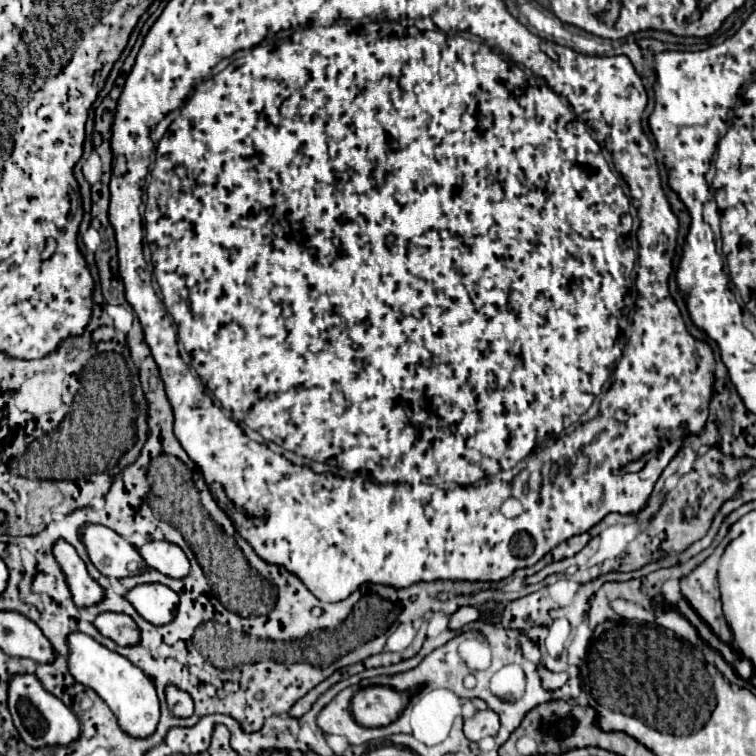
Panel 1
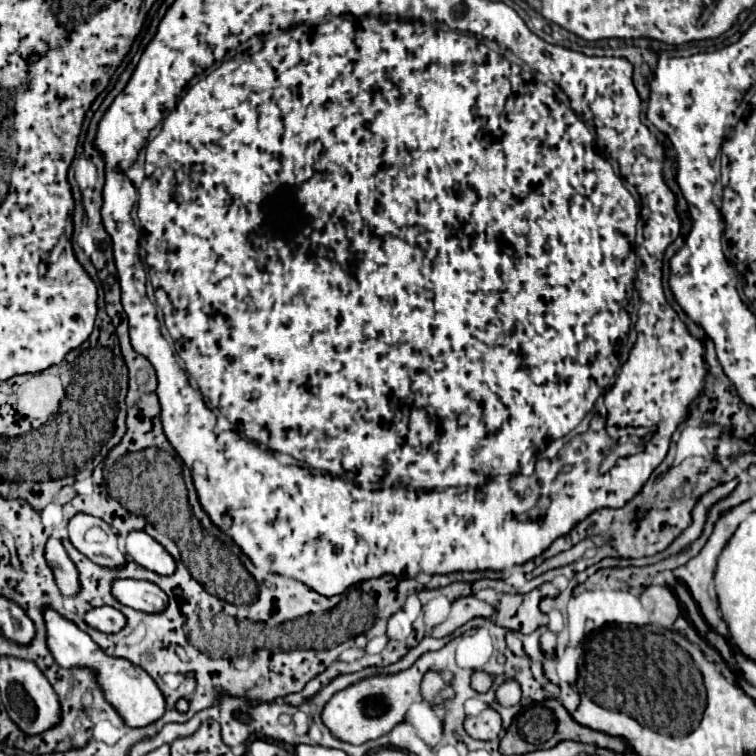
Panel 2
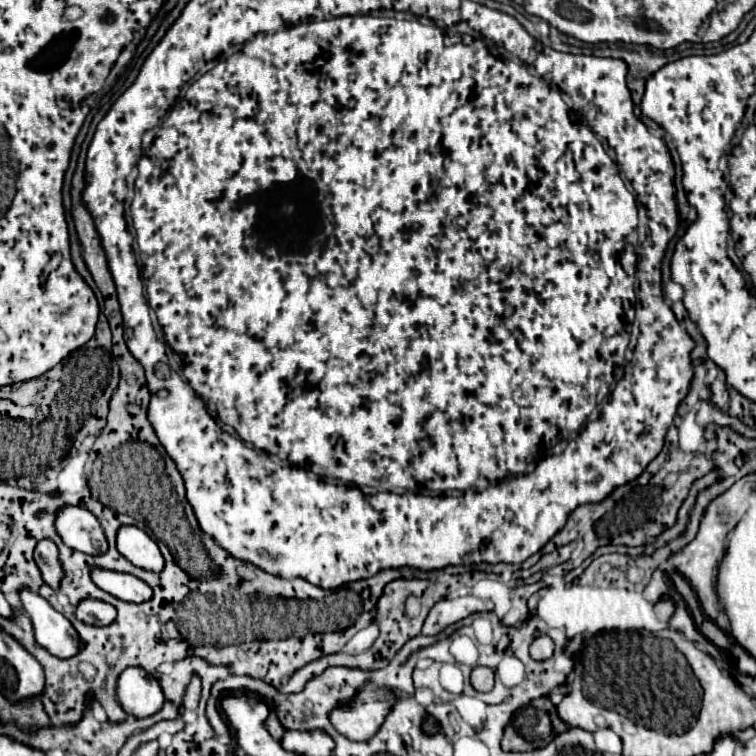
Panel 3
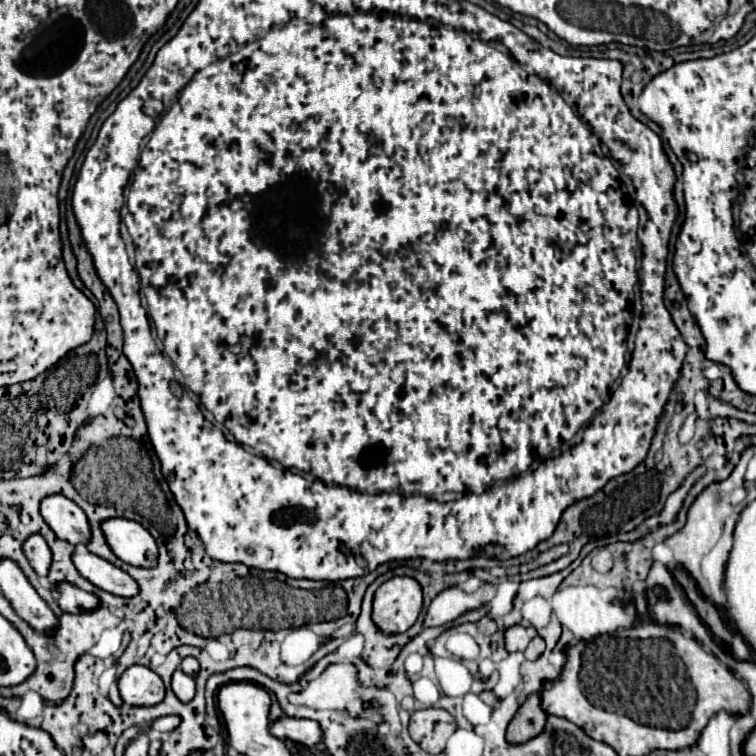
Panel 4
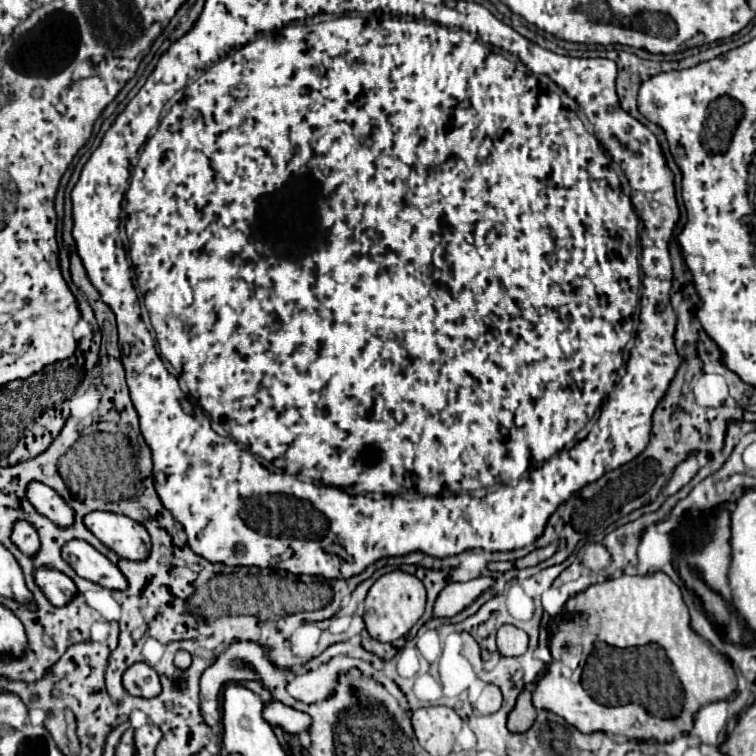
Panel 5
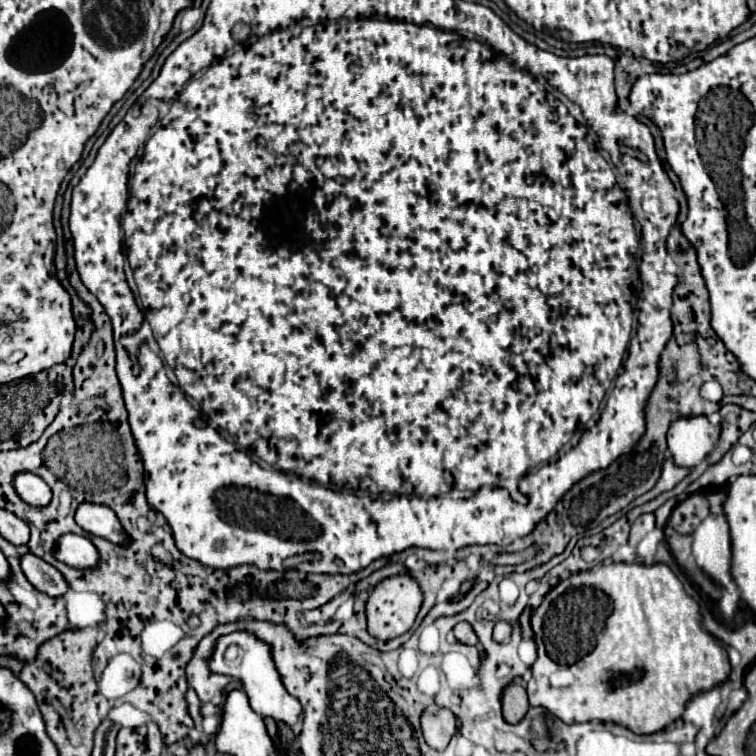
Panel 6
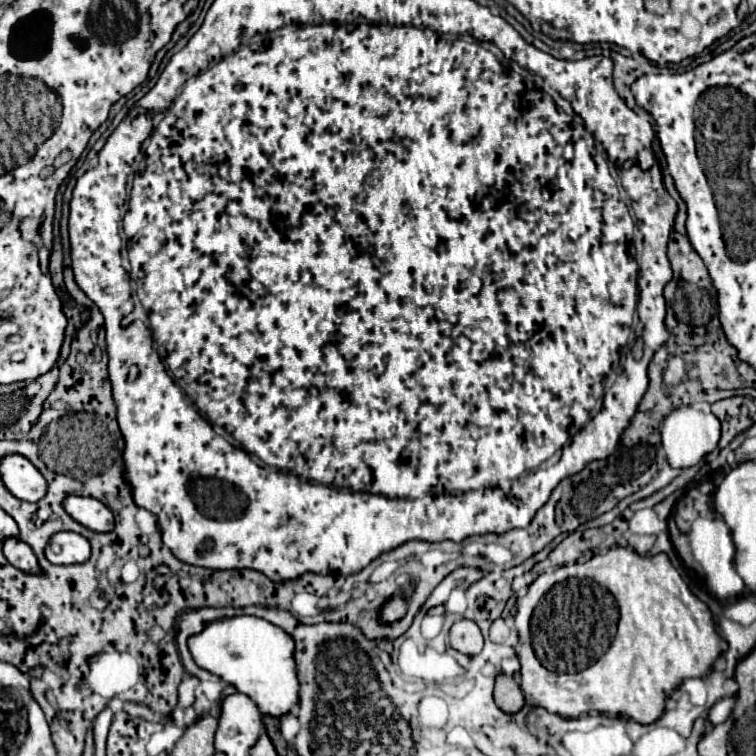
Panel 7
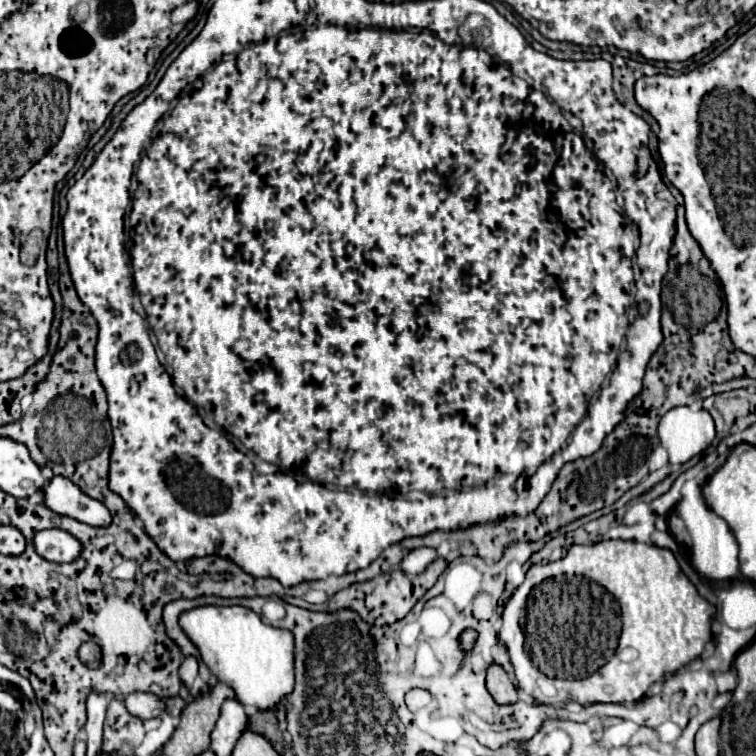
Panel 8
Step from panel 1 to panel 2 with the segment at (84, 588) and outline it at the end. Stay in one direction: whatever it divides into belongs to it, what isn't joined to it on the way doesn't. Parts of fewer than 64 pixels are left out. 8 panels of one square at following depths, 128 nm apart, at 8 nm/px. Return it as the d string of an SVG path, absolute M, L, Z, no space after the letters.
M50 538L46 544L46 560L54 570L54 578L64 596L76 596L80 592L80 580L76 564L68 558L66 548L60 540Z

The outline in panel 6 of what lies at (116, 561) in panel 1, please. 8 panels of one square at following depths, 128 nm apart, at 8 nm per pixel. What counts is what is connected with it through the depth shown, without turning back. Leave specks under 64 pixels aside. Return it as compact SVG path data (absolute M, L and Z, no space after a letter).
M32 472L16 474L14 488L16 488L18 496L30 506L48 506L48 502L52 500L50 486L40 476L36 476Z

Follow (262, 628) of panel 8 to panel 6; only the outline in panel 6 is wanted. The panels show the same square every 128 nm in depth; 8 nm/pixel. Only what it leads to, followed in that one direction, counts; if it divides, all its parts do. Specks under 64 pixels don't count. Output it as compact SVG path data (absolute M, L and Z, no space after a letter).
M242 630L242 632L232 632L228 636L218 638L216 652L210 658L208 666L216 674L228 674L232 678L238 678L244 684L244 690L246 690L246 694L250 698L250 706L252 706L252 710L256 710L256 714L270 716L270 718L274 718L278 722L286 722L288 726L294 726L300 720L302 706L282 686L282 680L280 680L280 676L276 672L272 656L270 656L270 646L260 642L250 632Z

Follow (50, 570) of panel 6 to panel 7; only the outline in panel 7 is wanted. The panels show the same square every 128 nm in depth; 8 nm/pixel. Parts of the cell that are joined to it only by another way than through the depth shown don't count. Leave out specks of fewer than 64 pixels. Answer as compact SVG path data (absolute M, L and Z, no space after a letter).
M6 538L4 540L4 556L18 570L22 570L26 574L40 574L40 564L36 562L36 554L22 540L18 540L18 538Z

